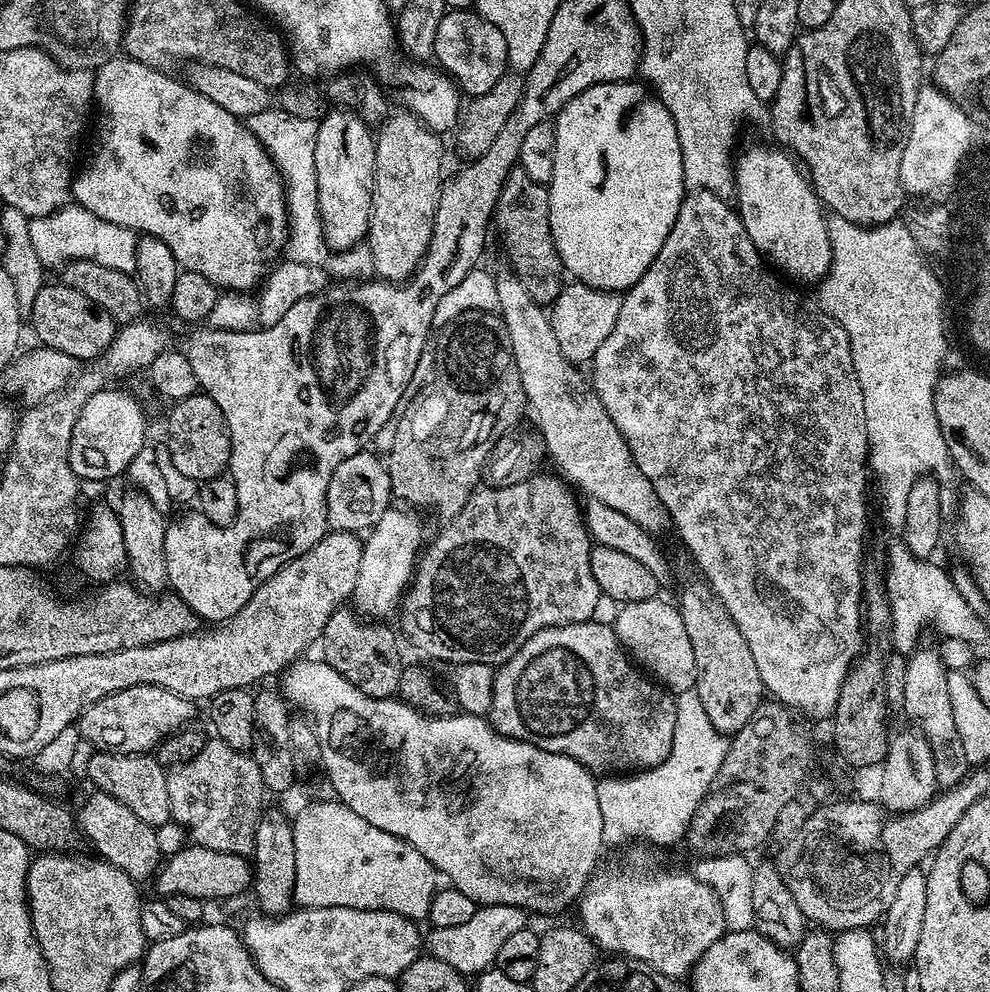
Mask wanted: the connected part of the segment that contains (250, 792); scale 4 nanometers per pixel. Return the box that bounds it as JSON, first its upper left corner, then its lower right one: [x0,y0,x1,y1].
[168,738,266,857]

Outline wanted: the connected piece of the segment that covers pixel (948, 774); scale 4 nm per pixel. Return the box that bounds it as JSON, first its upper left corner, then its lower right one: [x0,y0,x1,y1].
[903,646,970,789]

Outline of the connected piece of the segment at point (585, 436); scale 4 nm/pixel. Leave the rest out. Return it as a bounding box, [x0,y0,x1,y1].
[495,271,670,534]

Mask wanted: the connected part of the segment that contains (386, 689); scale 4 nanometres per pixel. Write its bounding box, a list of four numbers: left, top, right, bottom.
[322,606,400,700]

